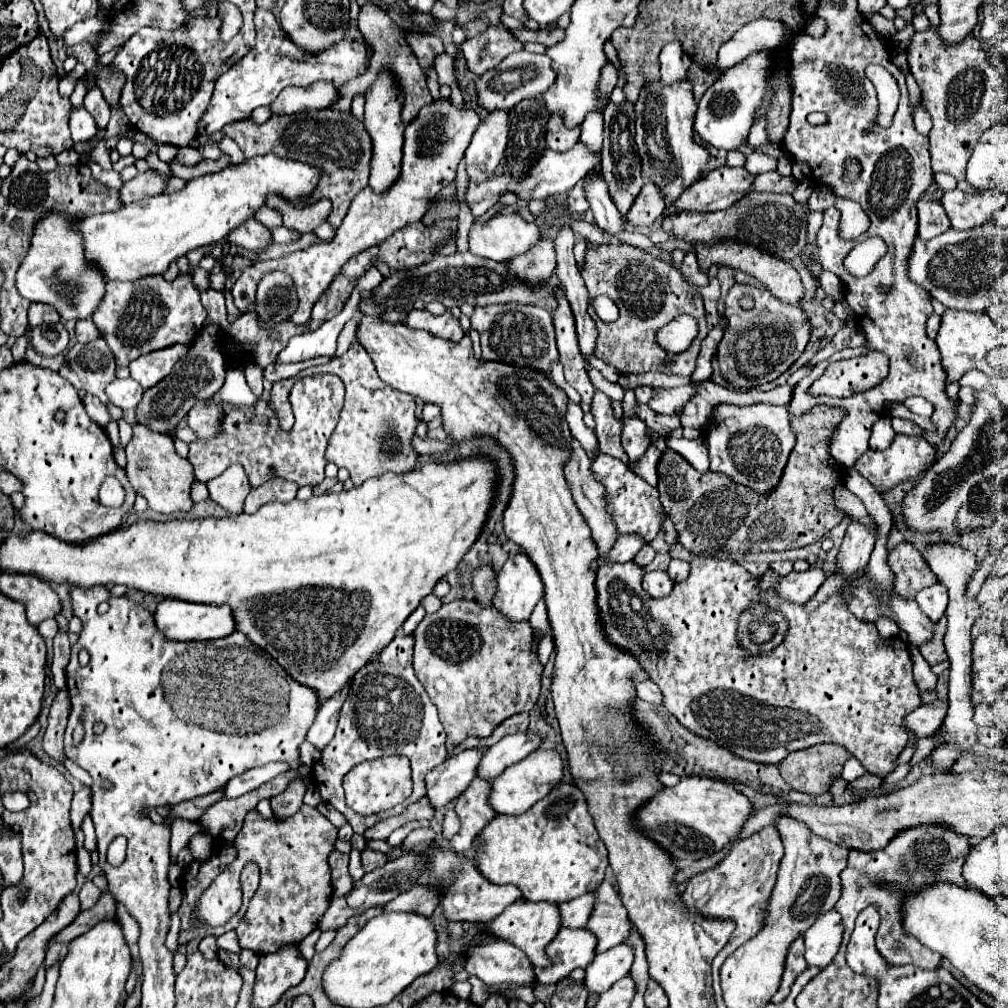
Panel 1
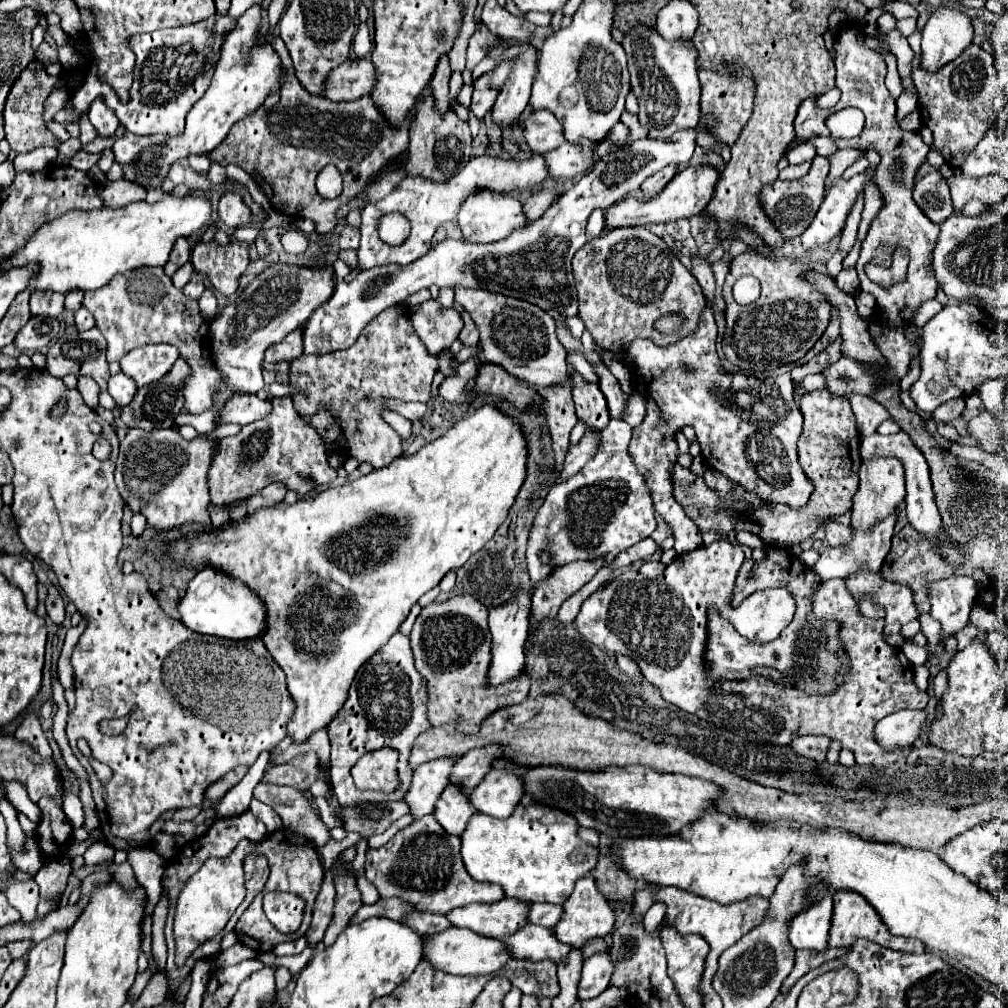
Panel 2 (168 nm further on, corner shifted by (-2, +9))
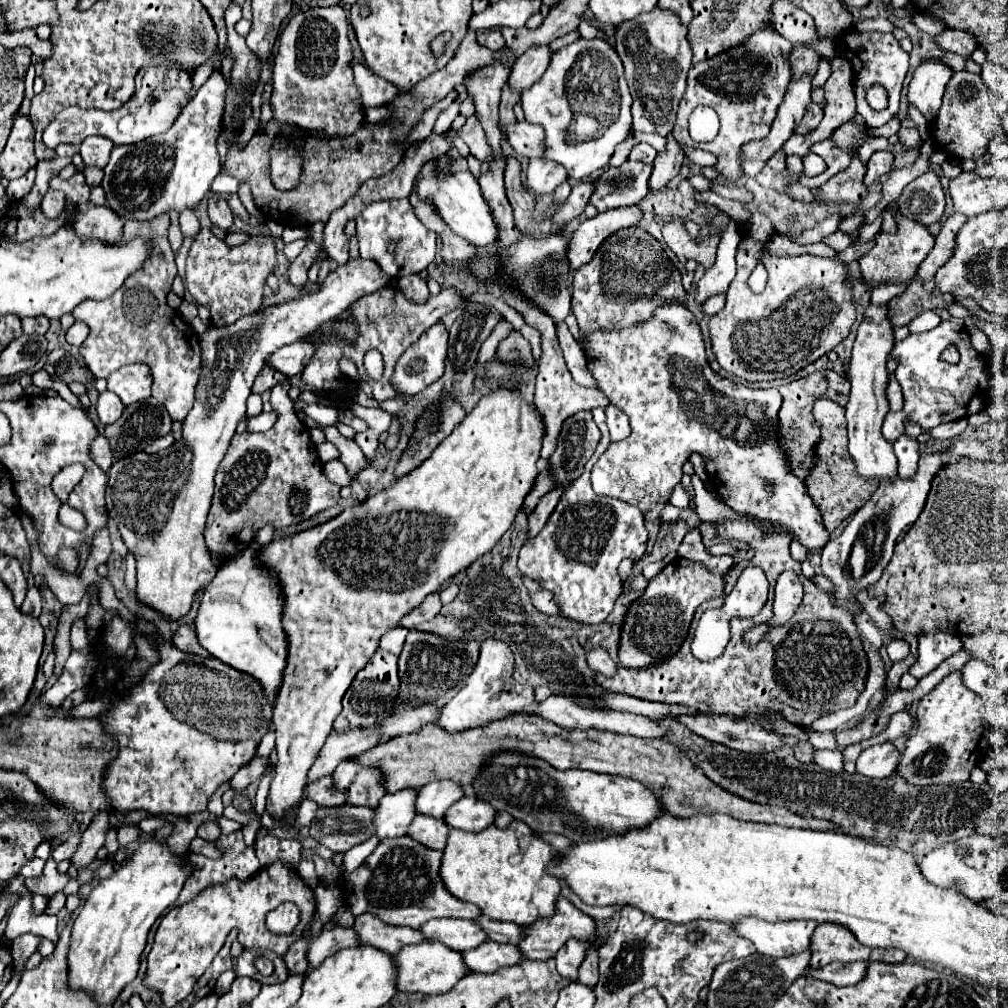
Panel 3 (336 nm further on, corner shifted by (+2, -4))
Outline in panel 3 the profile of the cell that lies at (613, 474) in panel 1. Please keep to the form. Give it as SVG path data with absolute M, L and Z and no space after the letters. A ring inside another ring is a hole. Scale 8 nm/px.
M594 409L592 417L602 431L598 449L586 463L586 471L574 481L574 487L568 487L562 493L562 499L550 515L546 527L538 537L524 543L518 557L520 573L538 581L542 589L554 595L562 617L570 617L582 625L602 623L610 615L616 599L622 593L618 565L622 559L640 559L646 551L648 535L638 507L626 505L618 499L604 499L592 491L592 463L596 463L596 459L610 445L604 409Z

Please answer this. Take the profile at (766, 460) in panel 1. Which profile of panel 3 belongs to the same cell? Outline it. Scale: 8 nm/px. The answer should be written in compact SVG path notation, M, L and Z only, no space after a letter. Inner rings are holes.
M664 301L654 309L648 321L634 323L628 329L598 329L588 335L582 333L580 343L588 361L586 367L596 379L598 389L612 401L614 407L628 415L632 429L630 437L612 443L594 465L592 487L598 495L636 505L640 511L650 511L646 519L658 521L660 511L668 503L670 491L681 481L681 462L686 462L690 454L696 452L704 457L706 473L720 499L734 511L784 525L806 549L820 551L828 543L830 535L822 525L820 511L814 507L810 495L806 495L804 483L790 475L786 459L776 447L774 427L778 423L782 395L778 389L750 389L716 375L706 361L704 339L696 317L682 303Z

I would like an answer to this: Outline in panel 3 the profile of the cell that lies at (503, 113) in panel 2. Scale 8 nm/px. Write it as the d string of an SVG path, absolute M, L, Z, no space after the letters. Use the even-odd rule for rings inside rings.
M534 45L530 47L526 53L522 53L510 73L510 87L514 87L514 91L522 93L524 87L530 87L536 79L542 77L542 73L546 71L548 63L550 63L552 51L548 45Z

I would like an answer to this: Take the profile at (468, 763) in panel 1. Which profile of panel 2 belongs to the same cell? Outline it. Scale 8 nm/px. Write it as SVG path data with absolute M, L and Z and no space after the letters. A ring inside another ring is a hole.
M458 756L436 758L414 768L414 778L410 792L406 794L406 804L410 806L410 814L414 818L422 818L434 812L434 806L442 794L442 790L450 784L450 772L456 764Z

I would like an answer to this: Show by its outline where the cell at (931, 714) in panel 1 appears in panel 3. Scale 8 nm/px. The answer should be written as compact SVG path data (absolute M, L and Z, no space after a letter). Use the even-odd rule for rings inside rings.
M882 743L868 747L860 753L856 761L856 773L870 779L884 779L894 773L894 763L898 761L898 749L892 743Z

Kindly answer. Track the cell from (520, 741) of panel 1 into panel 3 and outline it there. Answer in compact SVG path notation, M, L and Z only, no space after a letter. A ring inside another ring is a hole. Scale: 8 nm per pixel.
M428 783L426 787L420 787L416 793L416 813L428 815L428 817L442 817L442 811L450 807L450 803L456 803L462 797L462 789L456 783Z

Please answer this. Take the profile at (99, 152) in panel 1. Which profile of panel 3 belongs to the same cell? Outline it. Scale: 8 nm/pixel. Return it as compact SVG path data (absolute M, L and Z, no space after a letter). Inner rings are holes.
M86 167L84 171L84 177L86 177L86 183L90 185L90 187L94 187L94 185L100 185L102 183L102 169L96 169L96 167Z

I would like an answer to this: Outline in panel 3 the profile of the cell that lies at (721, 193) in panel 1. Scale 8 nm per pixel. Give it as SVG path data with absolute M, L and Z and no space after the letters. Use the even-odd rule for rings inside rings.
M632 205L632 207L602 211L592 219L582 219L572 231L568 251L566 251L566 257L570 261L570 271L574 273L582 265L590 263L596 249L602 245L606 237L610 237L614 231L622 227L638 225L640 217L642 217L642 211L636 205Z

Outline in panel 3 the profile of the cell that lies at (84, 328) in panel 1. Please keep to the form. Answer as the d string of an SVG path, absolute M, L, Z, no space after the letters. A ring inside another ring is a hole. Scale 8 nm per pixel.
M76 321L76 323L74 323L74 325L72 325L68 331L66 331L66 341L68 341L70 345L80 347L80 345L84 343L86 335L88 335L88 327L86 327L86 323Z

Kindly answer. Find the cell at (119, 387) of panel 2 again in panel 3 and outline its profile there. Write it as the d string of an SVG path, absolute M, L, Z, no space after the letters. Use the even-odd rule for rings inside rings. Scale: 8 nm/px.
M104 391L98 395L98 401L96 401L96 415L98 419L104 423L104 425L110 425L114 423L124 411L124 405L122 401L118 399L118 395L110 393L110 391Z

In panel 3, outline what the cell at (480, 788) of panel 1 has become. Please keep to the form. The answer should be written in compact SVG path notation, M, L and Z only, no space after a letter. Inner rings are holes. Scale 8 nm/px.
M416 815L414 821L410 823L406 835L424 847L442 851L442 847L446 845L448 831L450 829L446 827L446 823L442 823L442 819L430 819L426 815Z

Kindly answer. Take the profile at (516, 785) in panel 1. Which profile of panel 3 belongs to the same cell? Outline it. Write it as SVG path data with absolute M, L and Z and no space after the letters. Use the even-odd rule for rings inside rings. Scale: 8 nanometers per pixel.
M462 797L454 805L450 805L444 813L444 823L462 831L482 831L492 825L496 811L474 797Z

